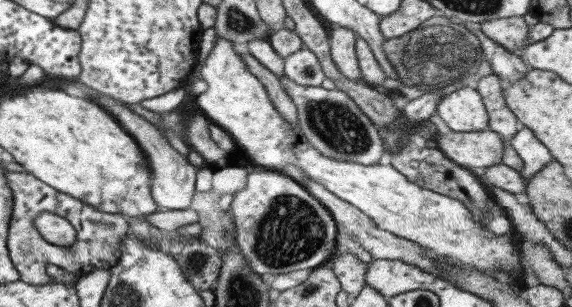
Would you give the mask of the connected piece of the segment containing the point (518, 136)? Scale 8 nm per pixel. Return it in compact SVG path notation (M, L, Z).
M519 126L508 144L523 161L523 170L519 173L526 180L553 160L549 150L530 129L527 129L527 126Z

